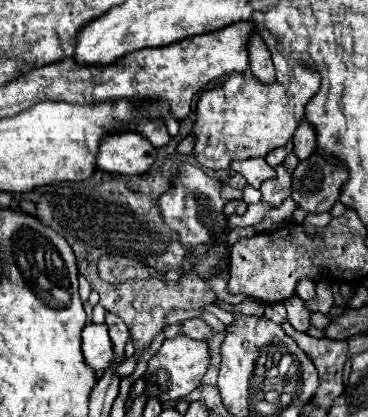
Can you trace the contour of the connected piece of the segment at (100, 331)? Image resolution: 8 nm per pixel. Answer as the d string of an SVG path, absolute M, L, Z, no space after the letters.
M87 323L83 329L83 357L85 363L95 369L103 371L107 363L111 363L111 339L107 333L107 325Z

